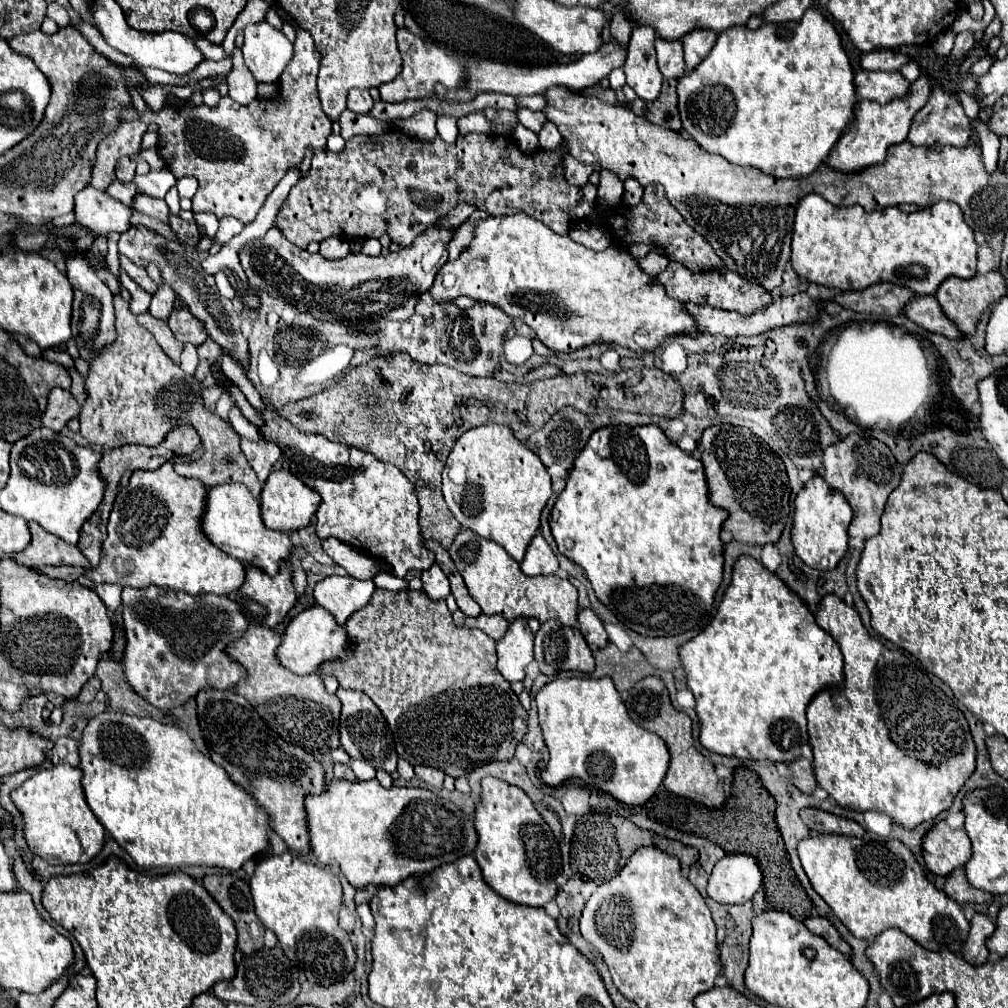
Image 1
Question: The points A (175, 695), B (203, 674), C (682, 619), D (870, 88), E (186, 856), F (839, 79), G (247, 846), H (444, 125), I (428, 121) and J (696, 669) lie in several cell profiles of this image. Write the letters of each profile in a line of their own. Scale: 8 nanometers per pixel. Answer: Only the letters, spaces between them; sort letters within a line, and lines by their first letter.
A B
C
D
E G
F
H
I
J

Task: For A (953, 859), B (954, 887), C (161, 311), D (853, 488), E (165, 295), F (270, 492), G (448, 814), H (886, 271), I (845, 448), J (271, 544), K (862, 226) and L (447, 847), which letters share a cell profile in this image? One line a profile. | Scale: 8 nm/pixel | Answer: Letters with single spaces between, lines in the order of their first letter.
A
B
C E
D I
F
G L
H K
J

